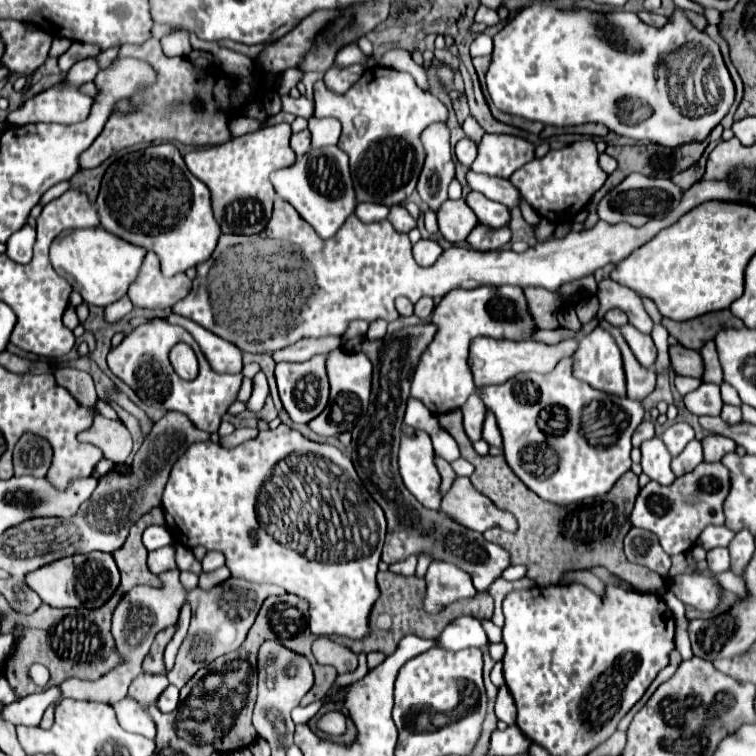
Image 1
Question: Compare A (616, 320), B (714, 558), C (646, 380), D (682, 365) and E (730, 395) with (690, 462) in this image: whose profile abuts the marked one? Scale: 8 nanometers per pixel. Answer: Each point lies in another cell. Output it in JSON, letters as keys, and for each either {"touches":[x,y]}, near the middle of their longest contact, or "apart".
{"A":"apart","B":"apart","C":"apart","D":"apart","E":"apart"}

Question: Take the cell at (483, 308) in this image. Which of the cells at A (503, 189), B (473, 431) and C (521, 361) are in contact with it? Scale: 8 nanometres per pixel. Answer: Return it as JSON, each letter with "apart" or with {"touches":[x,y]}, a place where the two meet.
{"A":"apart","B":{"touches":[467,399]},"C":{"touches":[490,337]}}

